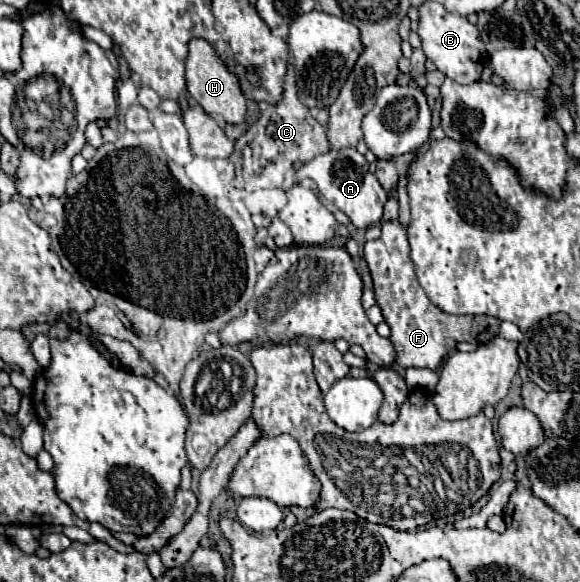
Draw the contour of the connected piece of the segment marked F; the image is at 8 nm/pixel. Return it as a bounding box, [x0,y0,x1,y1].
[364,219,500,369]

